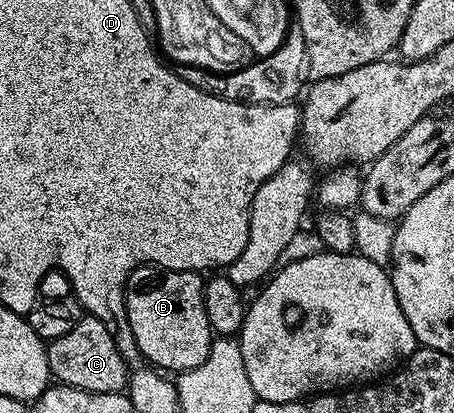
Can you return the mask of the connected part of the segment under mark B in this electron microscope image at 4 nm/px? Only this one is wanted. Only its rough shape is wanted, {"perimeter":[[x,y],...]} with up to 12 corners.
{"perimeter":[[136,267],[135,345],[154,367],[203,365],[215,338],[196,271]]}

